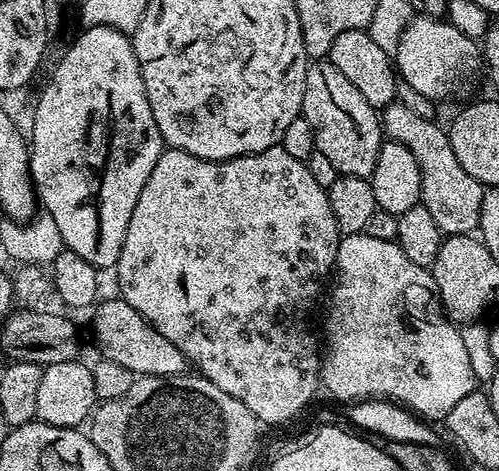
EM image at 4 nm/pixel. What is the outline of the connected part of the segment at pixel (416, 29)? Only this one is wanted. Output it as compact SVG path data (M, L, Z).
M412 16L393 54L393 64L402 84L413 87L419 95L442 103L446 97L463 89L481 73L481 49L476 38L461 35L450 21L437 17Z

